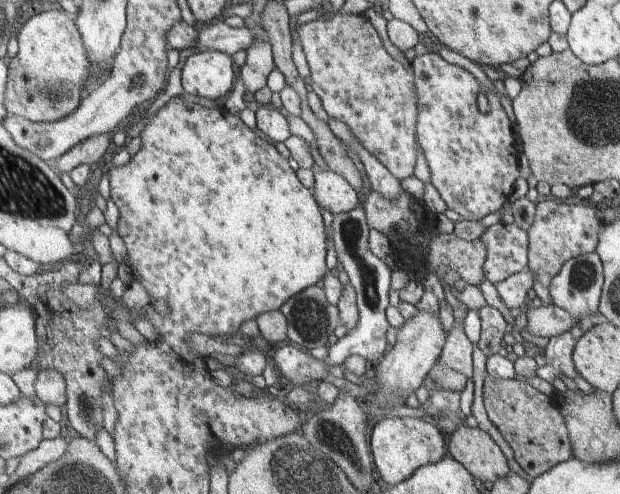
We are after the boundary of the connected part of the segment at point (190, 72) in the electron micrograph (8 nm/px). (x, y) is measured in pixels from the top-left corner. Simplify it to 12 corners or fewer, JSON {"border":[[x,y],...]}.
{"border":[[212,49],[185,58],[189,94],[228,98],[237,84],[230,54]]}

